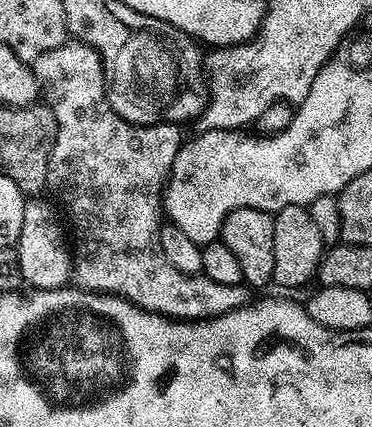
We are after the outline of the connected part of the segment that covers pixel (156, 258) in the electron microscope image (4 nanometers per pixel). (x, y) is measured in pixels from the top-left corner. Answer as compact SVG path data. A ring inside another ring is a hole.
M68 40L56 50L45 52L34 63L33 69L36 78L39 79L39 92L42 101L52 110L56 117L56 138L52 146L52 154L49 156L48 176L46 189L55 193L54 201L67 213L66 221L69 223L69 230L75 233L73 238L73 278L82 289L97 290L109 294L118 294L120 298L128 298L135 306L142 310L149 310L152 314L164 314L167 318L178 318L180 320L194 320L196 318L216 318L218 314L224 314L230 310L236 310L239 306L246 306L252 301L252 287L240 284L235 280L216 280L210 276L196 276L179 271L166 259L159 243L159 227L161 225L161 211L163 210L163 191L167 180L171 176L173 160L177 156L180 146L183 145L184 135L179 135L180 127L174 122L158 122L155 126L135 126L132 122L127 122L124 118L118 118L111 111L111 105L107 99L107 87L103 84L103 62L99 58L98 52L92 46L86 46L84 42L78 40Z

